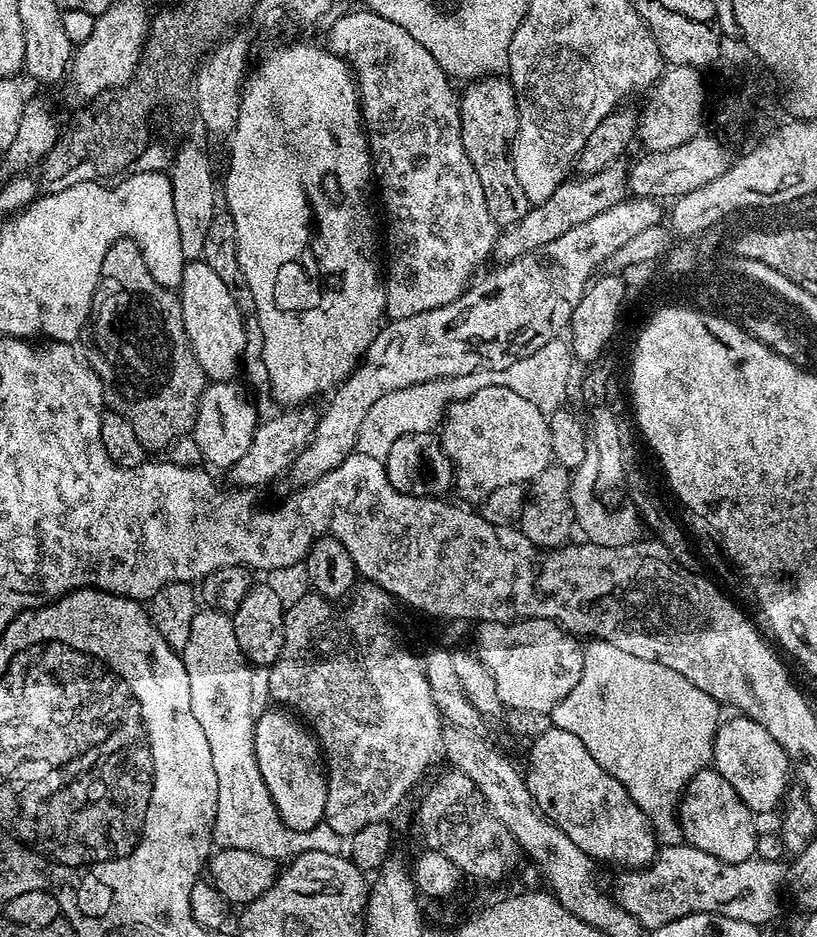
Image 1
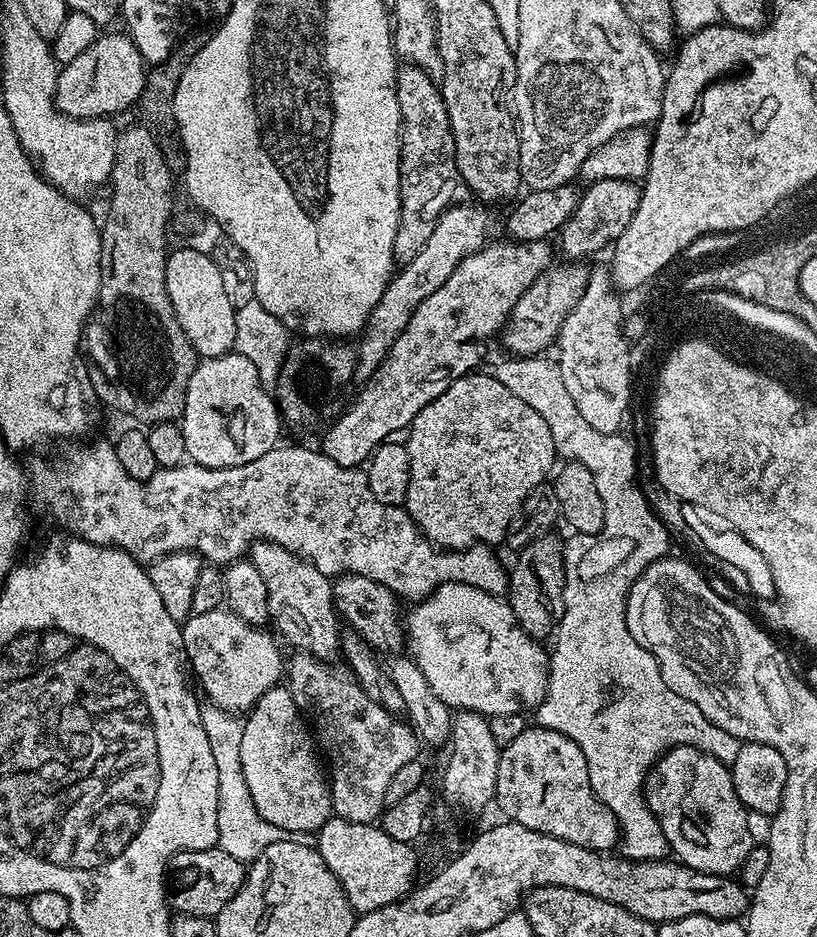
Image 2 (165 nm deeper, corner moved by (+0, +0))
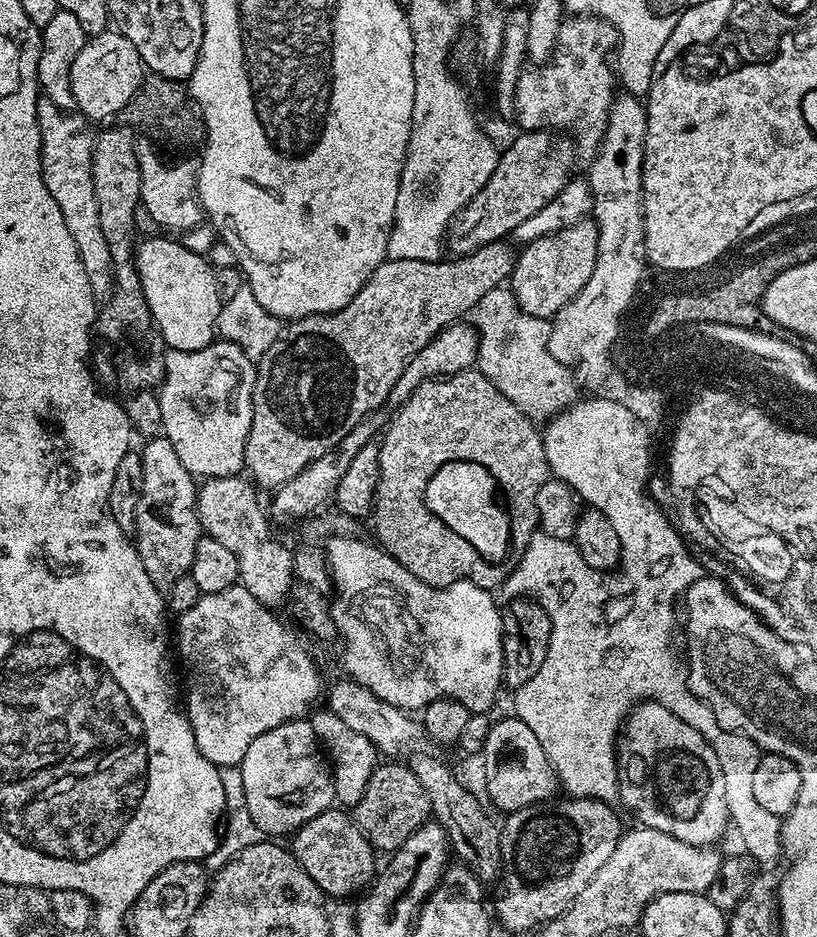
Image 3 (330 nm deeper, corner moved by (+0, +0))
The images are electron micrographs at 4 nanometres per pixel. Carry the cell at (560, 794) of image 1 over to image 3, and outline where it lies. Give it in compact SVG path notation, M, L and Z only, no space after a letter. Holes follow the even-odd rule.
M509 714L505 720L496 720L492 725L490 734L486 734L486 746L482 753L482 761L484 760L484 784L488 787L487 799L492 799L491 807L493 809L501 808L501 813L507 814L517 812L531 804L539 804L543 801L553 799L558 792L558 781L556 771L550 766L550 762L546 758L546 754L542 750L542 742L538 742L538 738L534 738L534 730L530 730L530 726L526 726L526 722L522 722L519 716Z

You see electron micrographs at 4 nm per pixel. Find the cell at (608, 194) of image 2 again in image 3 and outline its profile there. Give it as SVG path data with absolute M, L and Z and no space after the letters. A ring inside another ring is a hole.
M595 219L568 224L549 236L531 240L519 249L512 268L510 287L518 306L526 314L543 320L554 318L590 282L598 254L598 226Z

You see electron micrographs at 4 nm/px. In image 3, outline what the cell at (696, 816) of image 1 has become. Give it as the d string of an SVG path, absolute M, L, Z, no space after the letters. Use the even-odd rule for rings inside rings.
M655 699L643 701L628 713L628 719L624 721L622 735L618 740L618 778L620 779L619 799L637 816L639 823L645 828L657 828L662 834L670 834L690 846L707 848L715 845L715 840L724 836L724 831L729 831L728 818L728 791L722 770L718 766L718 758L694 730L694 726L682 722L678 714L674 714L665 704Z

